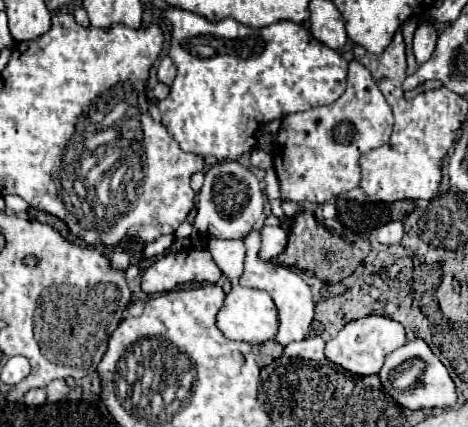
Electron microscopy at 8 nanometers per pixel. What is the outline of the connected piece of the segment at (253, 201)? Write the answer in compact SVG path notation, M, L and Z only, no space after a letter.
M232 160L218 162L206 170L204 186L198 192L198 210L194 228L200 232L200 236L232 238L232 240L246 238L256 228L256 222L262 216L262 202L264 194L260 188L260 180L248 168Z

